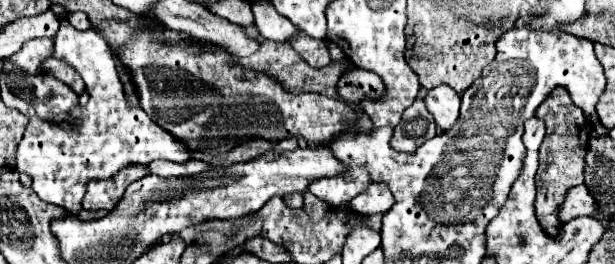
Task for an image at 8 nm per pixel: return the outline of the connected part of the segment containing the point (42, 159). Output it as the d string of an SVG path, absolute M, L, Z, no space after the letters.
M62 19L54 43L54 57L76 67L86 83L90 101L70 109L72 129L62 129L40 117L32 117L26 127L16 153L16 169L30 175L32 189L42 201L78 213L90 179L112 177L128 163L150 163L156 159L182 163L190 157L186 145L172 141L172 135L160 129L160 125L156 125L138 105L128 105L112 51L98 31L78 31L68 19Z

